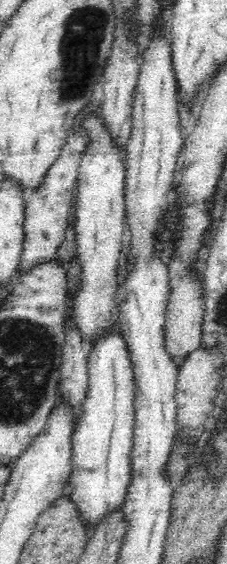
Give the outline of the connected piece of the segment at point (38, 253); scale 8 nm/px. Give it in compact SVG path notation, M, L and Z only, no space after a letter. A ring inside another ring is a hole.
M81 129L74 132L68 138L64 145L60 157L48 169L46 179L40 189L36 189L28 203L25 204L24 221L24 251L20 259L20 270L22 273L28 273L38 262L45 262L56 258L56 251L64 239L64 231L68 227L72 203L74 203L74 191L78 182L78 172L82 155L86 153L90 145L88 130Z

